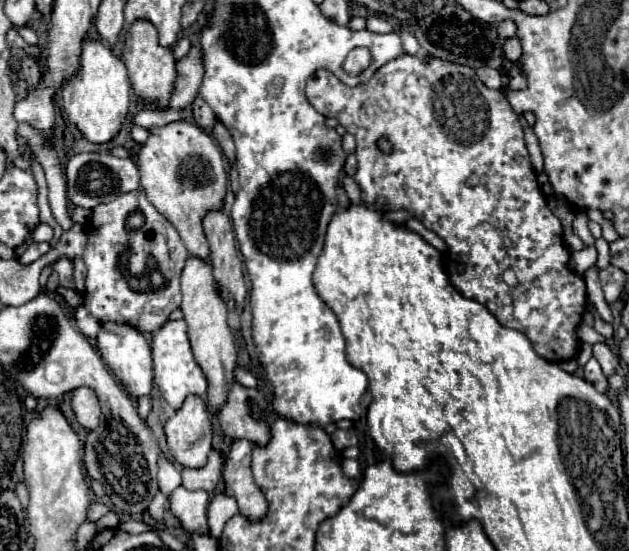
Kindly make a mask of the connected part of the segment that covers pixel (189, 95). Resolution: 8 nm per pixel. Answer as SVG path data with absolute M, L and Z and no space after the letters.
M192 46L190 52L176 62L178 68L178 78L176 78L176 88L170 98L170 108L188 108L202 84L202 50L198 46Z

